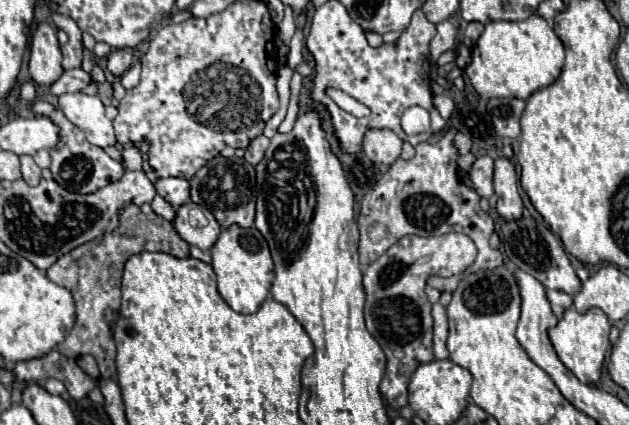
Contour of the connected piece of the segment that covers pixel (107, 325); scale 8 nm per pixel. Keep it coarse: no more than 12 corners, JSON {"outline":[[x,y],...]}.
{"outline":[[125,206],[106,242],[58,258],[76,322],[58,352],[90,354],[116,378],[112,338],[124,262],[142,250],[188,258],[172,222]]}

